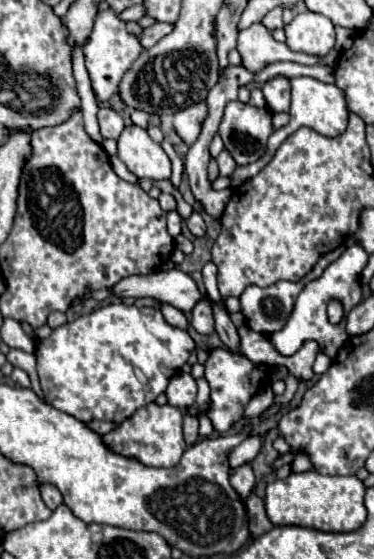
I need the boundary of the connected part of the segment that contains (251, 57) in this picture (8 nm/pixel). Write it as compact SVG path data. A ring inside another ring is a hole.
M254 23L248 29L240 31L238 51L242 55L242 65L254 73L264 69L266 65L278 63L278 61L294 61L294 63L302 63L302 65L324 63L328 67L334 67L338 63L338 55L340 55L336 49L332 49L326 57L310 57L310 55L294 53L288 49L286 43L278 43L262 23Z

